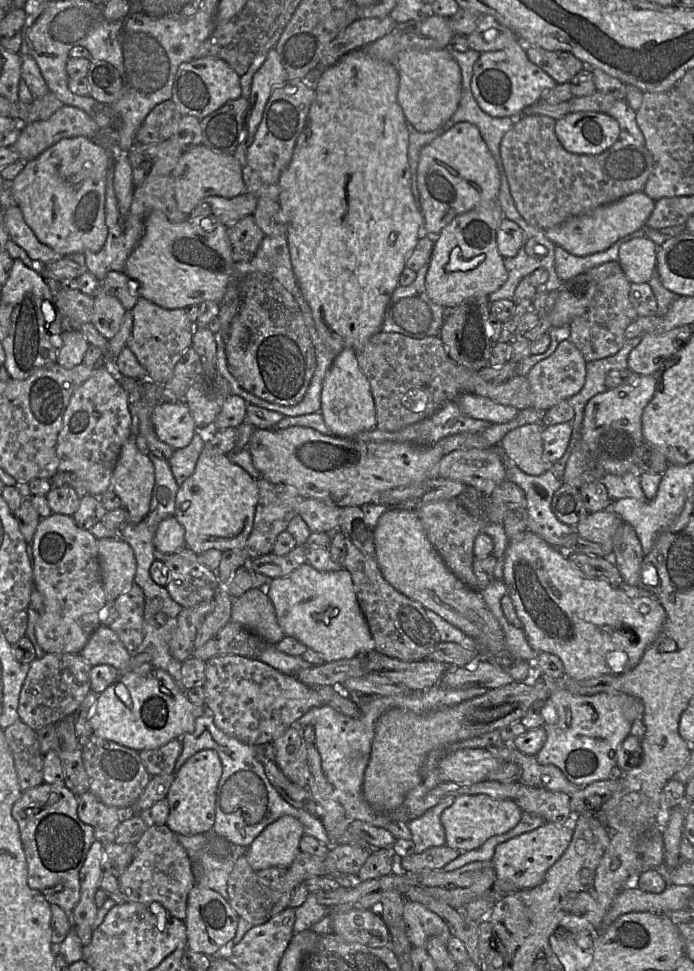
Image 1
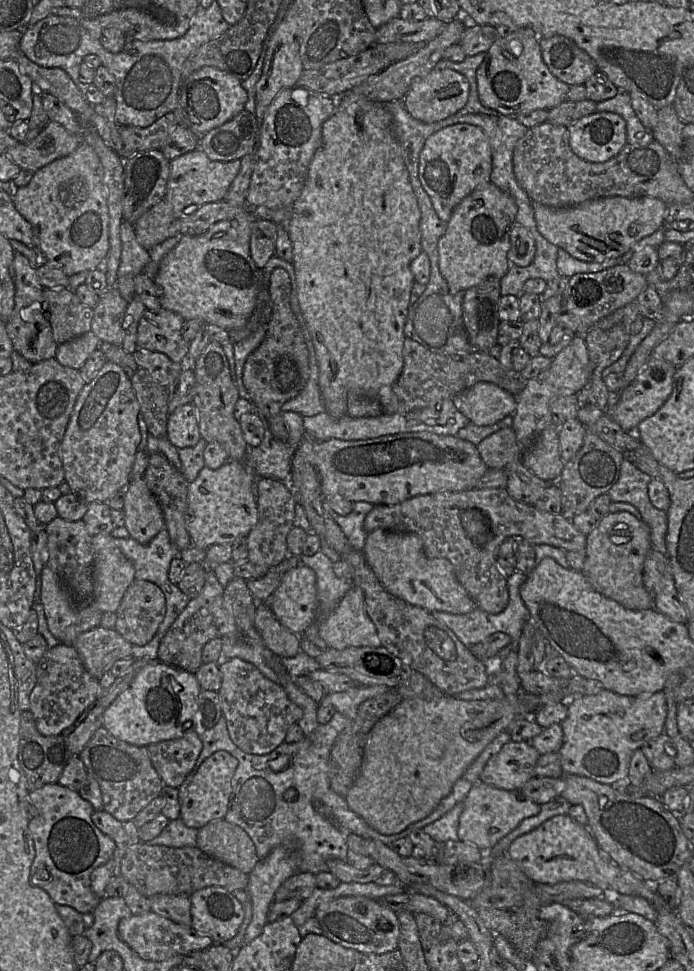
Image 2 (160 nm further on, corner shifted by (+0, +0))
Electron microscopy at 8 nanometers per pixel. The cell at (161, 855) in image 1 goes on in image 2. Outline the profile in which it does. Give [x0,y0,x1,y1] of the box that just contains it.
[148,894,191,927]

